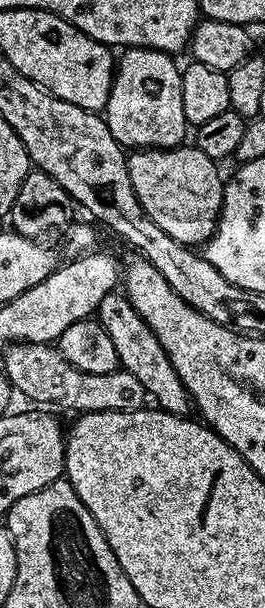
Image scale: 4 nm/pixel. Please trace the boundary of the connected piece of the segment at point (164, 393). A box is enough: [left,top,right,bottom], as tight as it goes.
[95,291,191,417]

